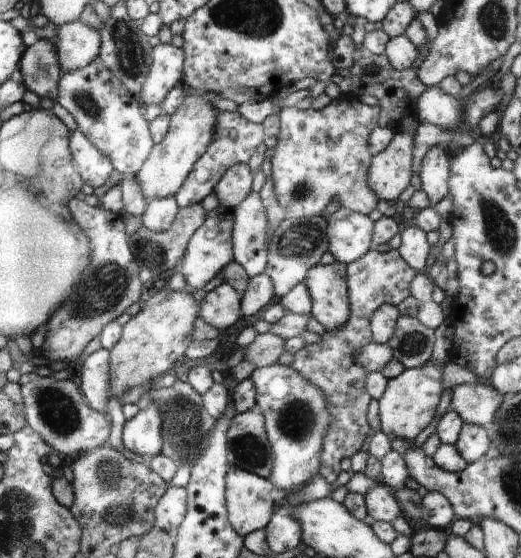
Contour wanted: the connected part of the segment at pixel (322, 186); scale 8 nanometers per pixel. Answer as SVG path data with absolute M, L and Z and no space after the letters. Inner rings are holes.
M351 96L332 99L325 107L313 106L306 110L296 107L285 107L280 110L280 132L277 145L269 159L272 168L274 194L278 204L284 209L284 218L310 217L320 215L330 202L338 202L342 208L370 214L379 200L377 194L370 190L368 181L369 166L372 164L372 150L369 137L378 125L380 117L379 106L366 105Z

